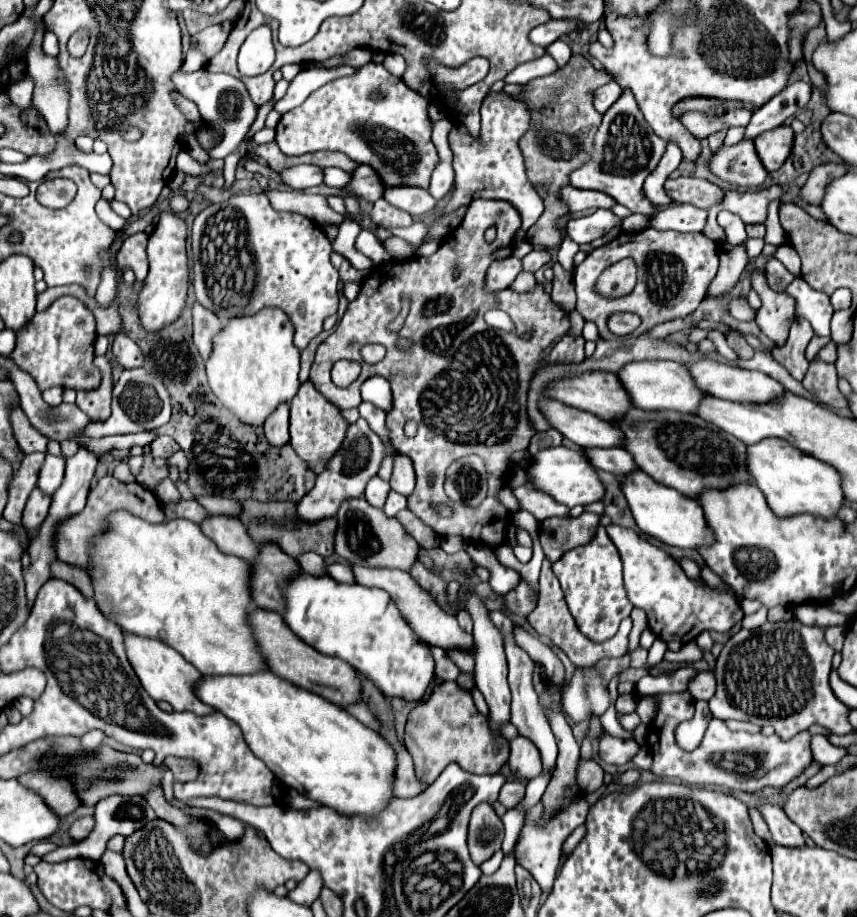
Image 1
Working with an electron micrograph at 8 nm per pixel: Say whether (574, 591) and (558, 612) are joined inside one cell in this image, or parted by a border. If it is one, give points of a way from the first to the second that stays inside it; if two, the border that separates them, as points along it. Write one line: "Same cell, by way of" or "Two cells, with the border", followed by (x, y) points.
Two cells, with the border (552, 563), (552, 570), (560, 581), (570, 614), (573, 617)

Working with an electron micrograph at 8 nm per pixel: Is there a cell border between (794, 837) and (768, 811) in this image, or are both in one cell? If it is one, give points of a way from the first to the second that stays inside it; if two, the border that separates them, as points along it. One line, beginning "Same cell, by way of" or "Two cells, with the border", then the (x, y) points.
Same cell, by way of (784, 822)

